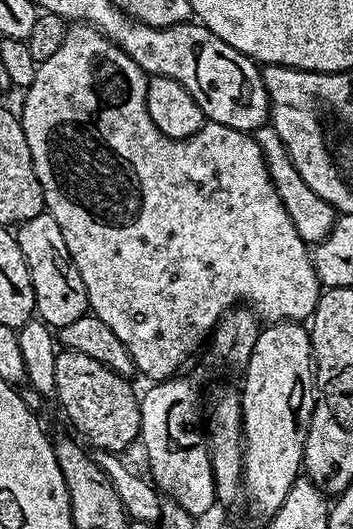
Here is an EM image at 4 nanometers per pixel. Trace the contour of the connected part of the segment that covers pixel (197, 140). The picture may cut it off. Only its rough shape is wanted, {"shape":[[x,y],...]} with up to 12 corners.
{"shape":[[76,23],[18,116],[149,382],[322,286],[255,136],[170,139]]}

